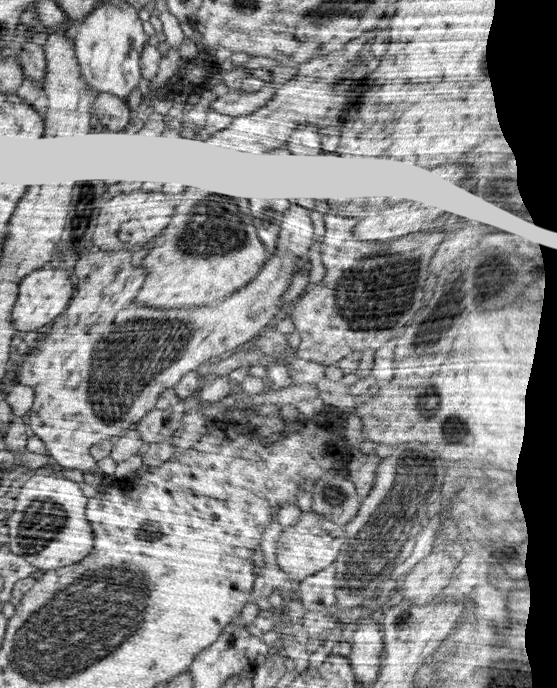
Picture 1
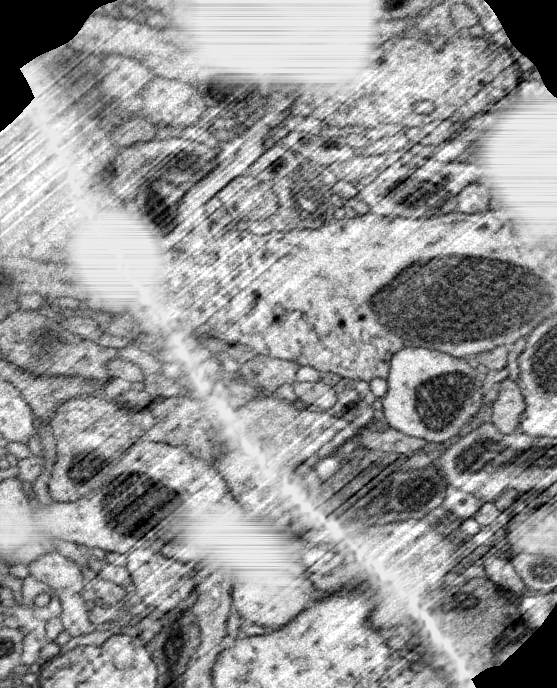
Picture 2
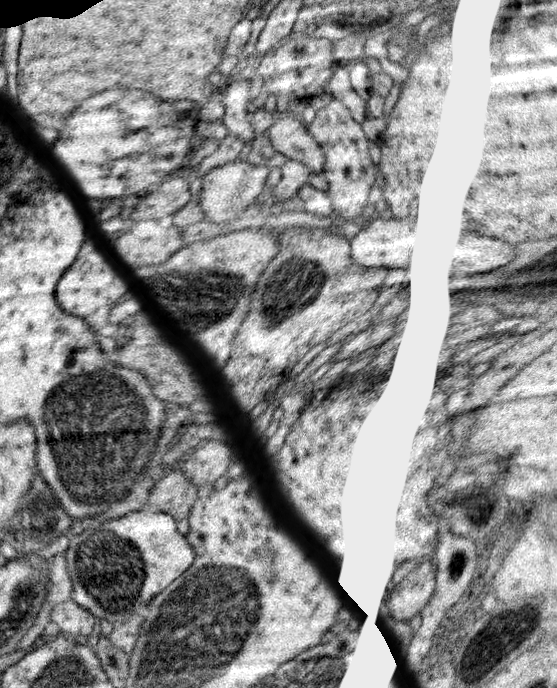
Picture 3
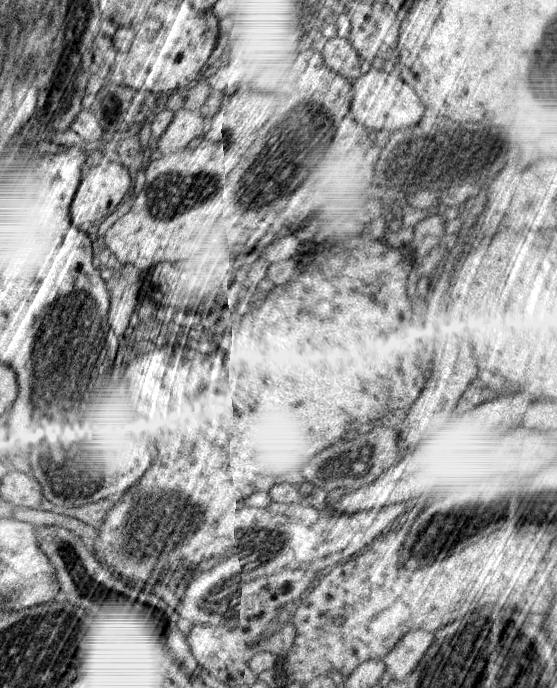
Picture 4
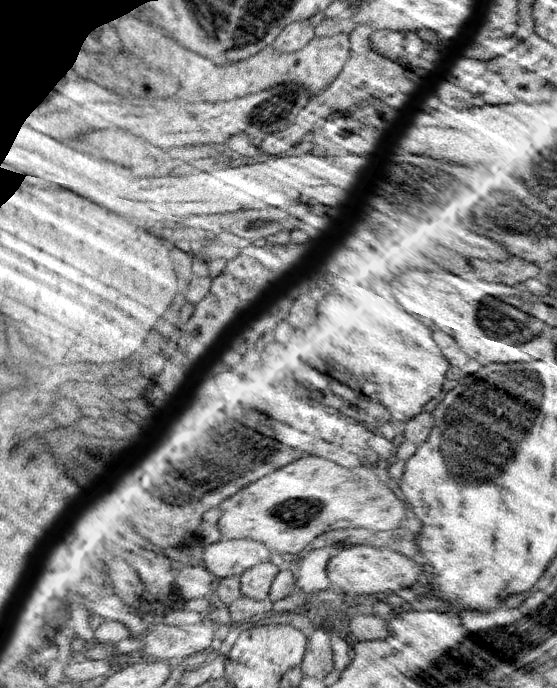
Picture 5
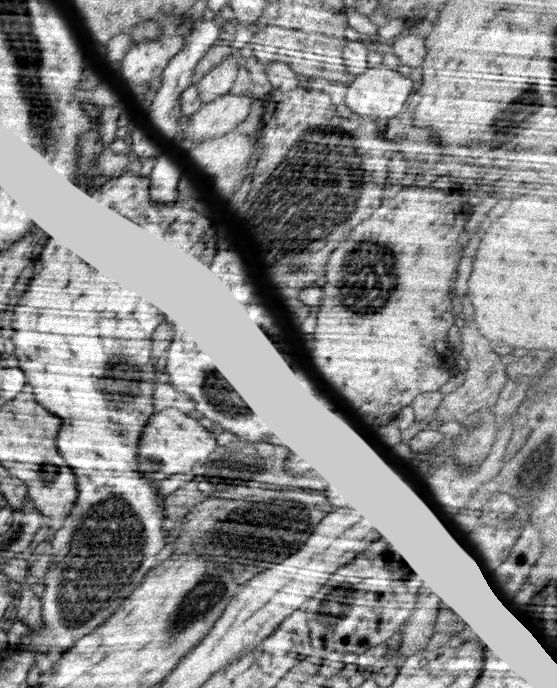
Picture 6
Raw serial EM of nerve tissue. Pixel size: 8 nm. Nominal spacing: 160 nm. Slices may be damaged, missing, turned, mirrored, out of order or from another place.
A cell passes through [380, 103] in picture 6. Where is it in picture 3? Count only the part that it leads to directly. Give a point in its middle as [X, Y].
[406, 245]

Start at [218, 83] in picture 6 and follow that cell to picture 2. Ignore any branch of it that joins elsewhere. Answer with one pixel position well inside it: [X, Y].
[167, 583]

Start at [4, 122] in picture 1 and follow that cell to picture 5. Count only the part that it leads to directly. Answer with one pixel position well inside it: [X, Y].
[500, 483]

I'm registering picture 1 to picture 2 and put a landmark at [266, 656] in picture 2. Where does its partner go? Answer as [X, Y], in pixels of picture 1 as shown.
[4, 244]

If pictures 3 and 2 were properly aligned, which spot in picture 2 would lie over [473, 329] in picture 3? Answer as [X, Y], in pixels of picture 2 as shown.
[53, 340]

